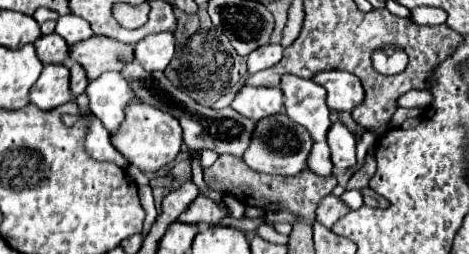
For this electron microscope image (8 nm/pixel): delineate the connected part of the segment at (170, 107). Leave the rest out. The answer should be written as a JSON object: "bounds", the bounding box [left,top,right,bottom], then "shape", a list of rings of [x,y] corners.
{"bounds":[120,60,254,156],"shape":[[[132,60],[130,64],[124,64],[124,68],[120,72],[122,72],[122,76],[126,76],[134,96],[140,102],[146,102],[162,112],[172,114],[176,120],[180,120],[180,126],[184,130],[184,144],[190,150],[198,150],[198,152],[214,150],[216,154],[242,156],[244,150],[248,148],[248,142],[250,142],[250,136],[254,130],[254,122],[244,118],[230,106],[222,108],[222,110],[206,108],[206,106],[198,104],[196,100],[192,100],[188,94],[180,92],[176,86],[172,86],[170,80],[164,76],[164,72],[146,72],[136,60]]]}

